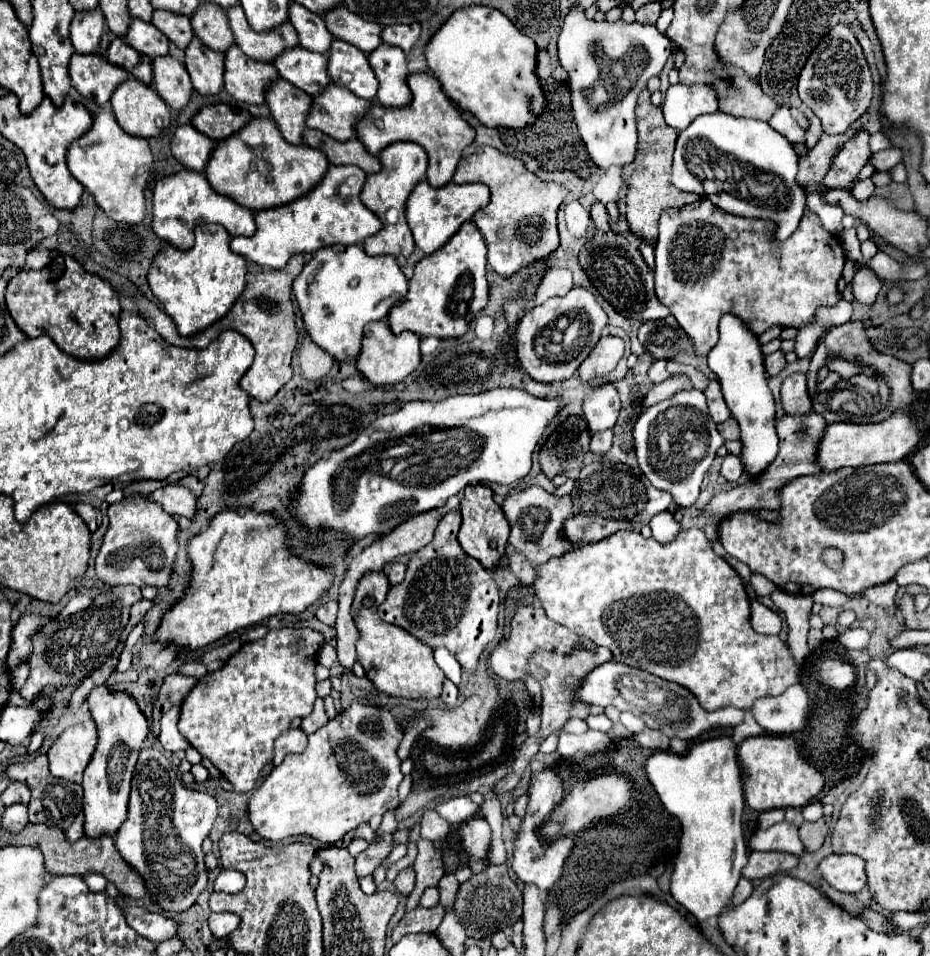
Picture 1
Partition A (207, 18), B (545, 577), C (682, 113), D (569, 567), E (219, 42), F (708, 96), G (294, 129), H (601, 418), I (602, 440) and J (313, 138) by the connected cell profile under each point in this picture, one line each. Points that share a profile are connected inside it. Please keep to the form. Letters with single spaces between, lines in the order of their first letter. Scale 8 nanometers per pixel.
A E
B D
C F
G
H
I
J

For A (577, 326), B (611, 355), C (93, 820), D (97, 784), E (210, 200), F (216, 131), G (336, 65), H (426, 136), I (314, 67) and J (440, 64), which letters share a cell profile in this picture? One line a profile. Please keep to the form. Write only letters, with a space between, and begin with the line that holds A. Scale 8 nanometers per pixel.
A
B
C D
E
F
G
H
I
J

